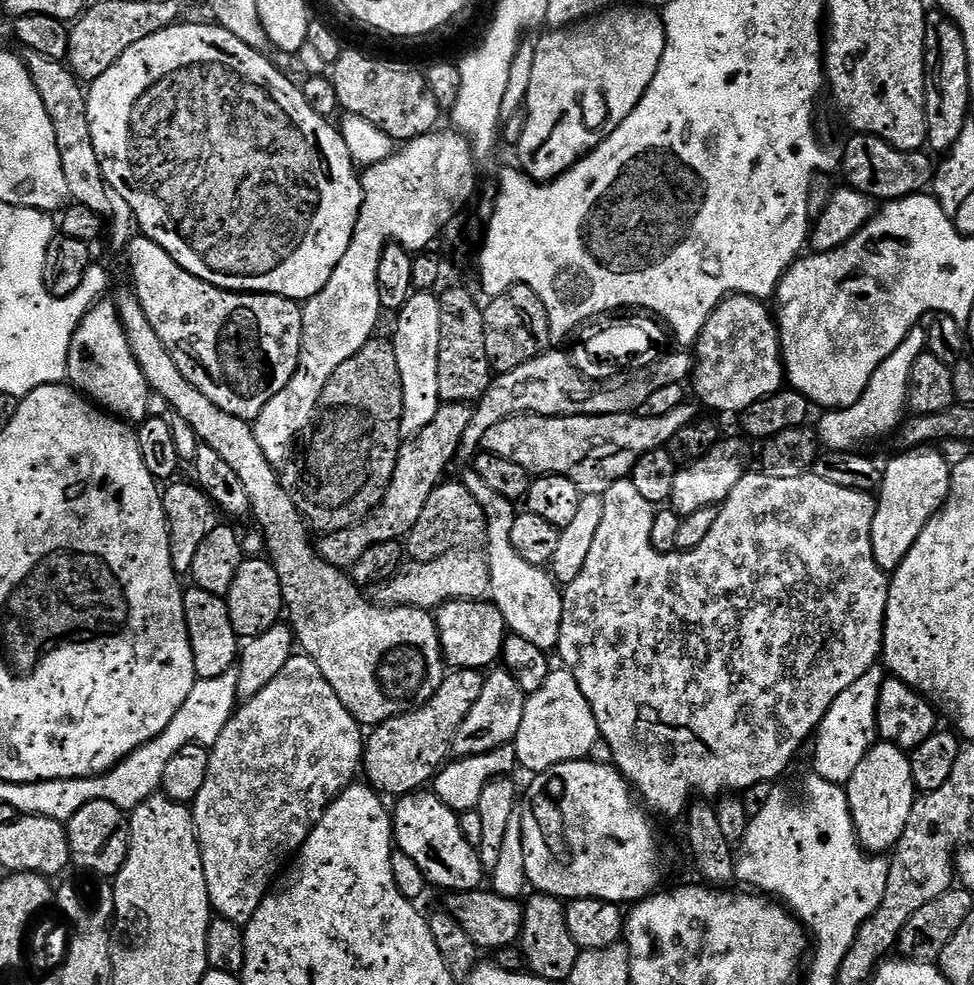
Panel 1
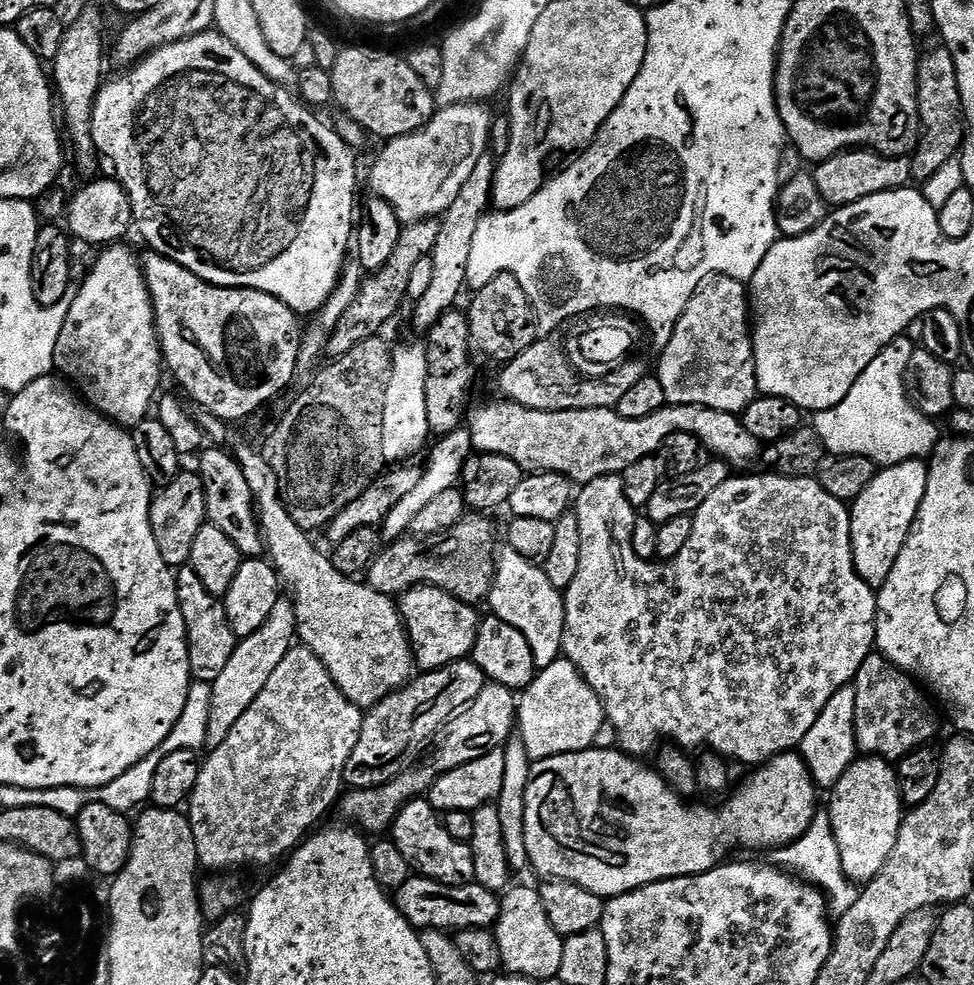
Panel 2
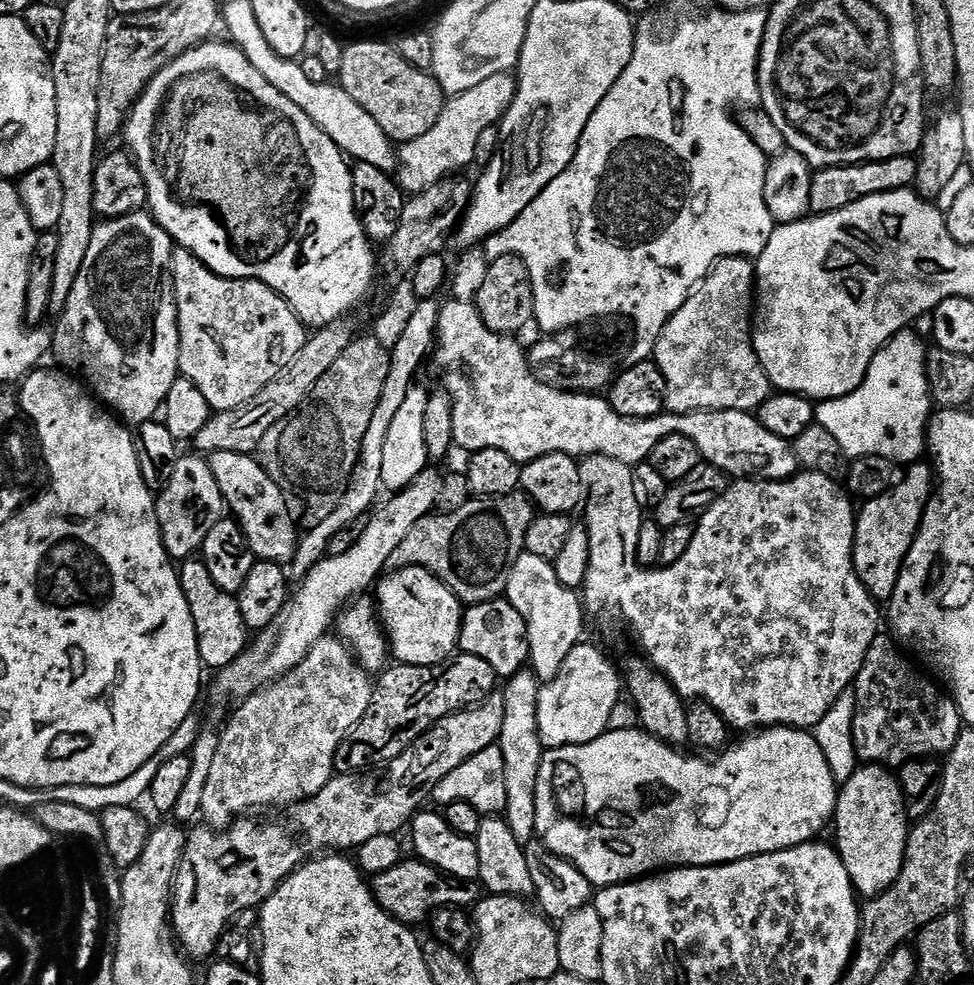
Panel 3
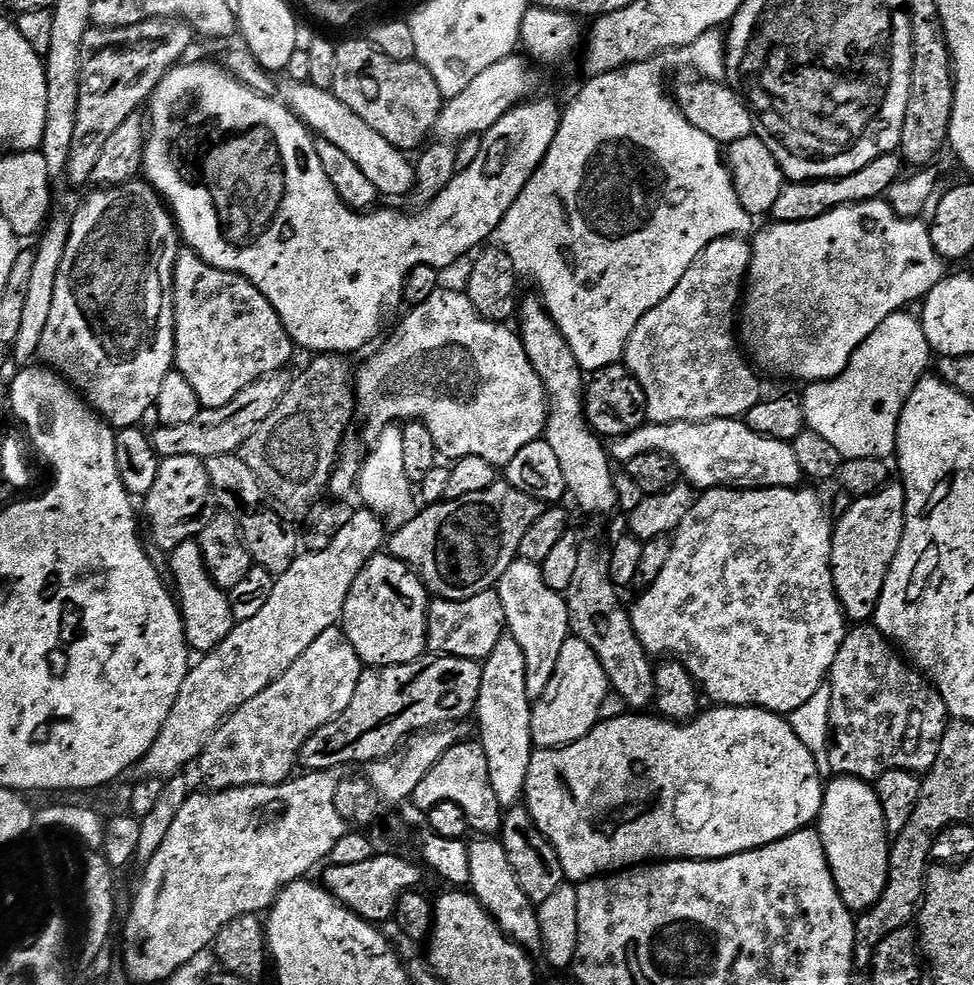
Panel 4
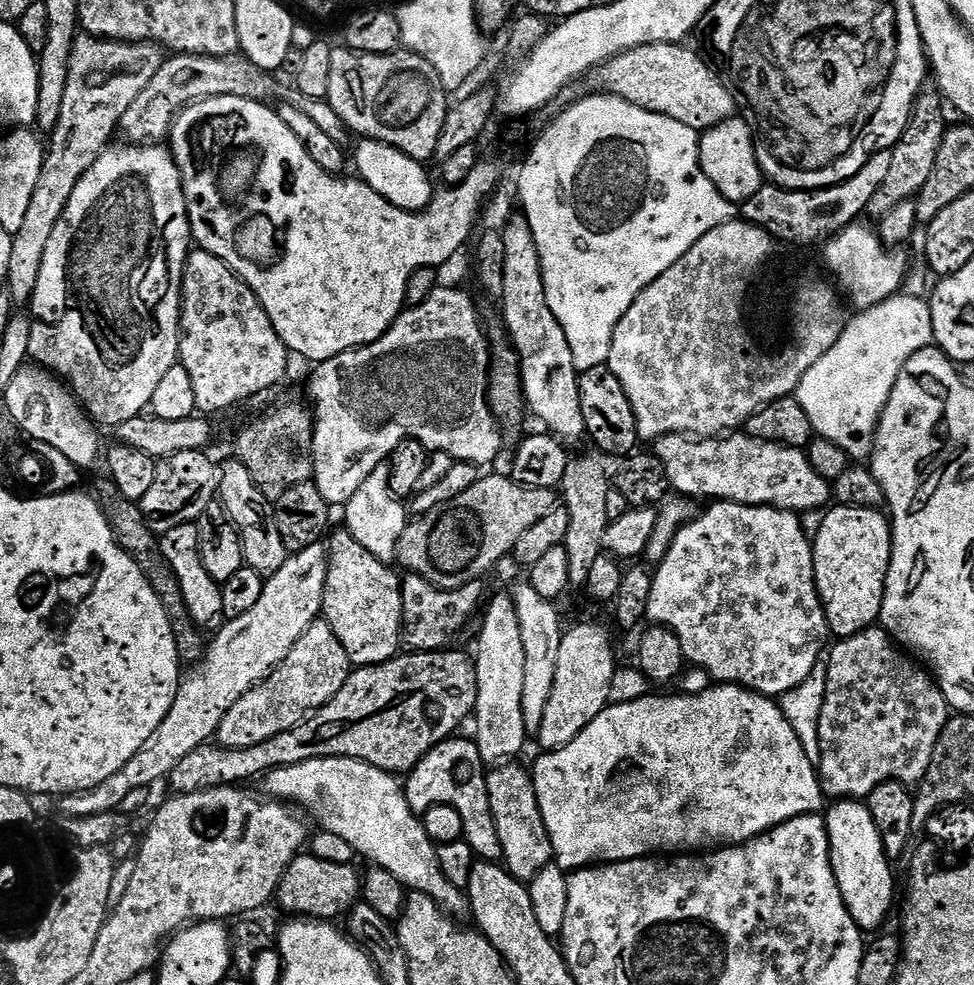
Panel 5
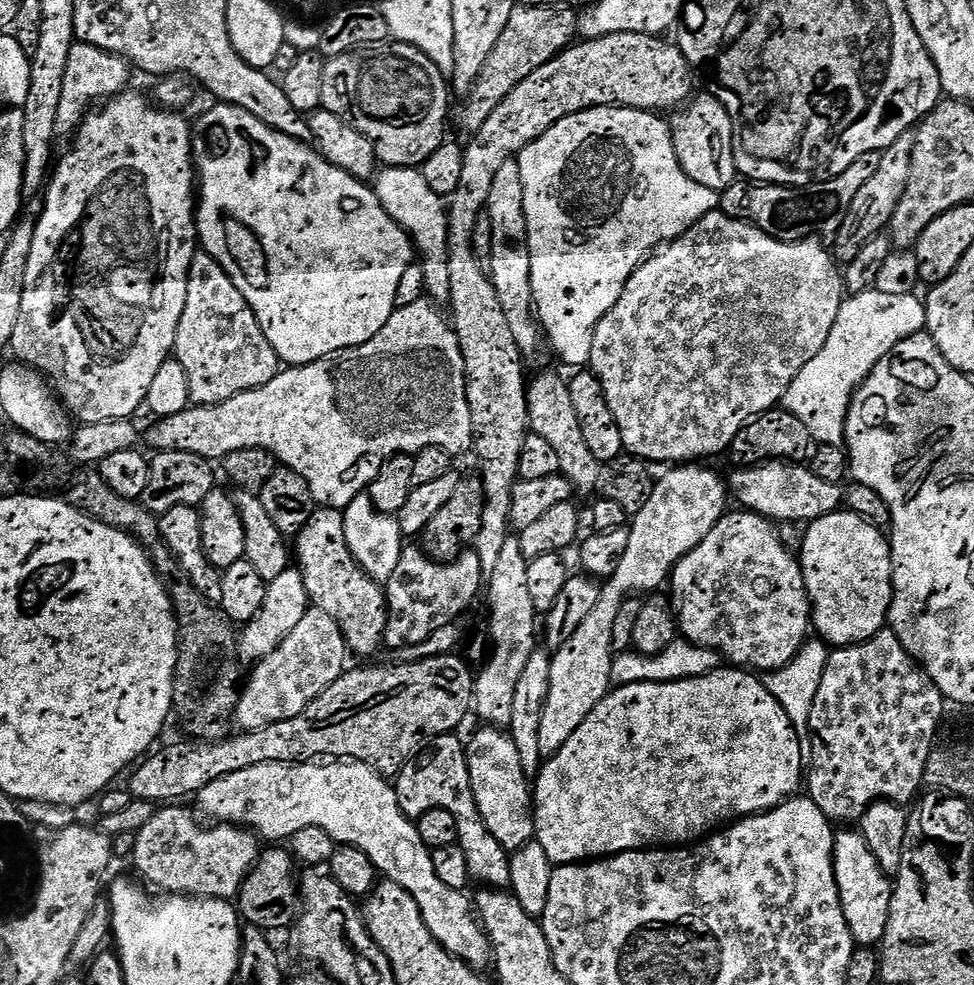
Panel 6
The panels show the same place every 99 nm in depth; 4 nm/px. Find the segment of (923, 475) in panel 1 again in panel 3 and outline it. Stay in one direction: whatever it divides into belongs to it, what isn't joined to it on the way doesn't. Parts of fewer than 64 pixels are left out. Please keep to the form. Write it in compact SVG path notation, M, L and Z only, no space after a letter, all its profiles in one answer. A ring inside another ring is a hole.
M908 476L905 480L900 480L895 484L896 481L885 488L883 494L867 501L863 505L864 509L859 509L856 518L856 534L852 539L852 567L859 583L868 590L880 588L884 583L887 585L893 579L894 573L904 563L904 558L908 555L908 550L912 547L917 532L920 531L920 522L926 506L926 492L924 496L924 488L920 485L919 478Z

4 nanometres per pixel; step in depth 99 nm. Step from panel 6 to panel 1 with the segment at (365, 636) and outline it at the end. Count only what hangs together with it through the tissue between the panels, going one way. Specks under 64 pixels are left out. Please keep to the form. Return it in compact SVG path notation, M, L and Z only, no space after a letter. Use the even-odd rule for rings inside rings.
M468 599L445 600L439 605L440 609L435 609L434 615L436 617L436 629L440 635L440 647L444 649L444 663L452 670L458 668L488 670L495 665L492 664L495 660L497 663L501 659L506 639L506 625L495 604L491 602L483 604L480 600Z

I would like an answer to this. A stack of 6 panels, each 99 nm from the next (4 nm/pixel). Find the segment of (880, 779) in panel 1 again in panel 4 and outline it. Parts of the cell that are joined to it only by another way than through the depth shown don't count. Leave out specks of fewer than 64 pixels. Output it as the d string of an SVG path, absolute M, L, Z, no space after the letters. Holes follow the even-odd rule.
M841 776L833 781L833 784L831 781L824 790L818 831L841 898L853 913L863 914L880 901L880 895L888 885L888 858L890 855L888 827L882 814L882 802L878 798L875 787L869 781L855 780L853 776Z

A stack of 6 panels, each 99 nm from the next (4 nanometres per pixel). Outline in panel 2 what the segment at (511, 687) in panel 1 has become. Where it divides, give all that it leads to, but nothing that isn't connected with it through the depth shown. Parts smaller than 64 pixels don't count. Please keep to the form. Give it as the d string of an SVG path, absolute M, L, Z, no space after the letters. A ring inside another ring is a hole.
M485 683L478 698L474 698L472 704L445 722L443 728L436 733L434 743L427 749L423 759L399 772L389 784L379 784L376 788L353 788L345 791L339 801L338 812L348 819L345 821L359 826L365 833L387 833L392 823L396 821L400 809L412 800L423 797L439 776L445 776L450 770L461 768L463 764L474 762L487 752L495 752L506 745L513 738L514 729L518 724L517 707L518 696L513 689L501 684Z

